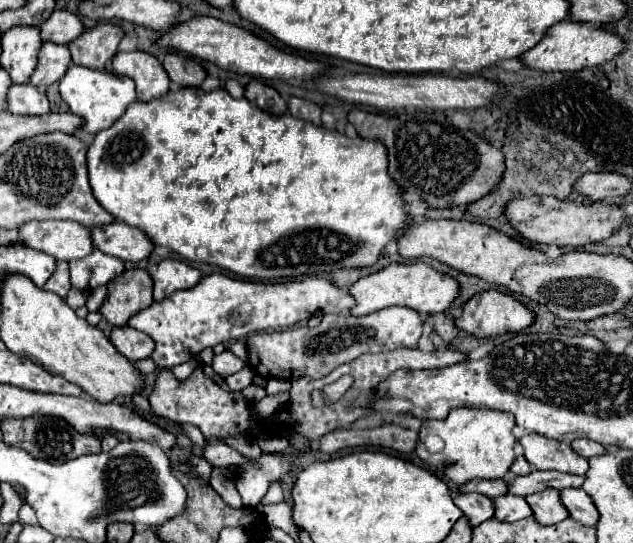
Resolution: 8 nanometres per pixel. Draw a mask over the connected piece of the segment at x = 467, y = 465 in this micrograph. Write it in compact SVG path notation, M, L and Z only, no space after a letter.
M455 408L443 420L425 420L419 430L415 454L439 478L453 484L467 484L473 478L505 478L515 462L515 416L489 408Z

